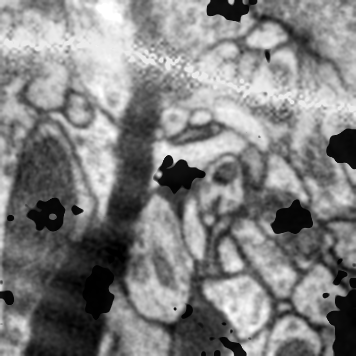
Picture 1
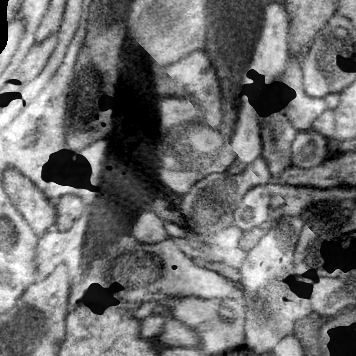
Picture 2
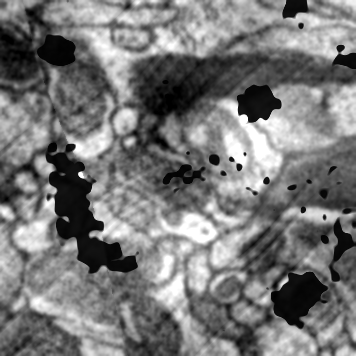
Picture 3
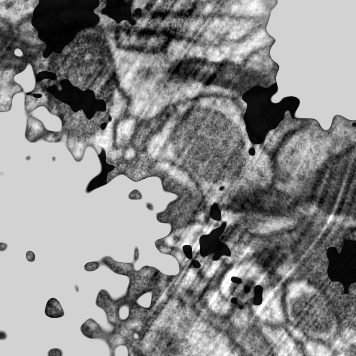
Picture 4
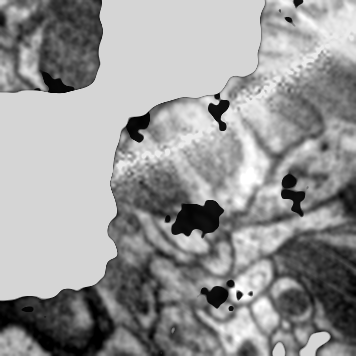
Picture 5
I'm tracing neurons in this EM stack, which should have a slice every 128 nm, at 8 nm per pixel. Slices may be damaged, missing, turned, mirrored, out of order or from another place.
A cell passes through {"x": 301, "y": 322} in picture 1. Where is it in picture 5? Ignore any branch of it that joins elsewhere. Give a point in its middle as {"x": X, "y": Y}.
{"x": 290, "y": 296}

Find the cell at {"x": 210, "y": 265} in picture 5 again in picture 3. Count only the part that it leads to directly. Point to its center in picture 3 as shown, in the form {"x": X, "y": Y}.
{"x": 200, "y": 275}

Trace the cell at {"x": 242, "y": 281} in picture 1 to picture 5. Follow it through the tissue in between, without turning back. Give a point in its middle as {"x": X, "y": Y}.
{"x": 263, "y": 309}

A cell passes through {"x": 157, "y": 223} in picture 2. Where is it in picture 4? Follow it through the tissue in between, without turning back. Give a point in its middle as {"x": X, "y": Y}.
{"x": 126, "y": 129}

